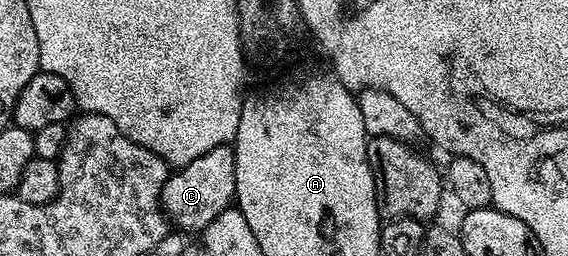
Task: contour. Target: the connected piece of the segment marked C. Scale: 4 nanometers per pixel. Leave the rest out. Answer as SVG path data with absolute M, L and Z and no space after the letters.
M233 147L213 148L191 164L181 165L169 179L160 197L161 211L166 213L167 221L182 232L200 234L225 208L235 203L236 162Z

